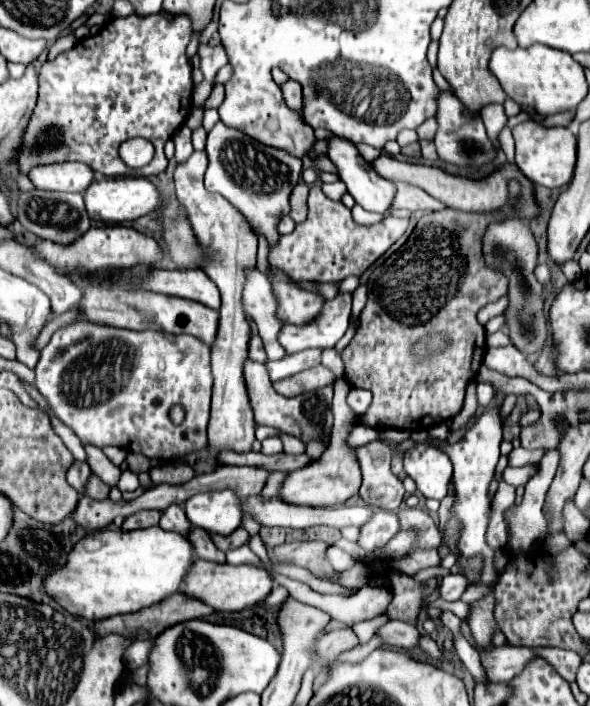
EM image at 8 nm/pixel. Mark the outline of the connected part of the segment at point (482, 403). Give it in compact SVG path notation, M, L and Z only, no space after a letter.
M478 381L478 383L476 383L476 397L478 397L478 407L480 407L480 409L488 407L490 401L492 401L492 385Z

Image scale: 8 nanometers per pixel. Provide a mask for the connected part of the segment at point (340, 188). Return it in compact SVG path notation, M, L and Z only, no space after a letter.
M336 181L336 183L330 183L330 185L322 185L322 191L328 199L332 201L340 201L342 195L346 193L346 185L342 181Z

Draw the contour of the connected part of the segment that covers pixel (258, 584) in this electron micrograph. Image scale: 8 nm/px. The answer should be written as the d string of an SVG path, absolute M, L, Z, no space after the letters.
M196 559L196 567L192 567L192 573L188 573L188 581L180 587L182 593L194 593L194 597L200 597L200 601L208 601L216 611L240 611L246 607L254 607L262 603L276 581L266 569L254 567L254 565L228 565L228 563L210 563Z

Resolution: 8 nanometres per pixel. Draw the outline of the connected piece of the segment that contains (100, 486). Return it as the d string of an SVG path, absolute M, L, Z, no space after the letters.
M90 475L90 479L86 481L84 489L80 491L80 495L92 497L92 499L106 499L108 497L108 491L110 491L110 487L104 481L100 481L100 477Z

